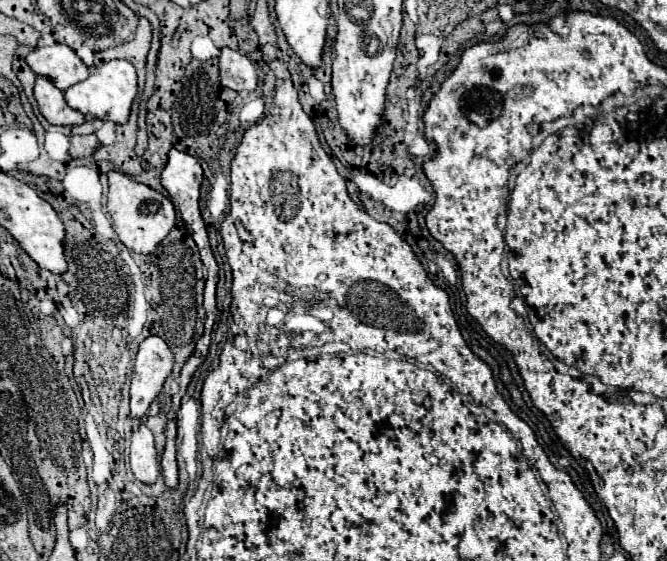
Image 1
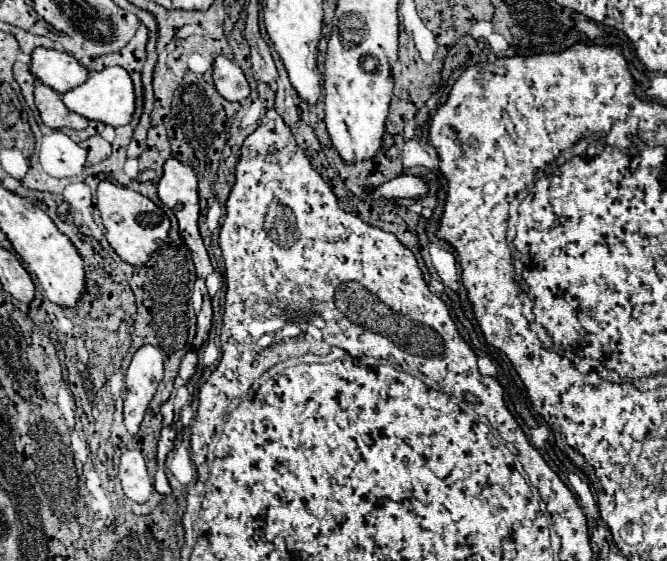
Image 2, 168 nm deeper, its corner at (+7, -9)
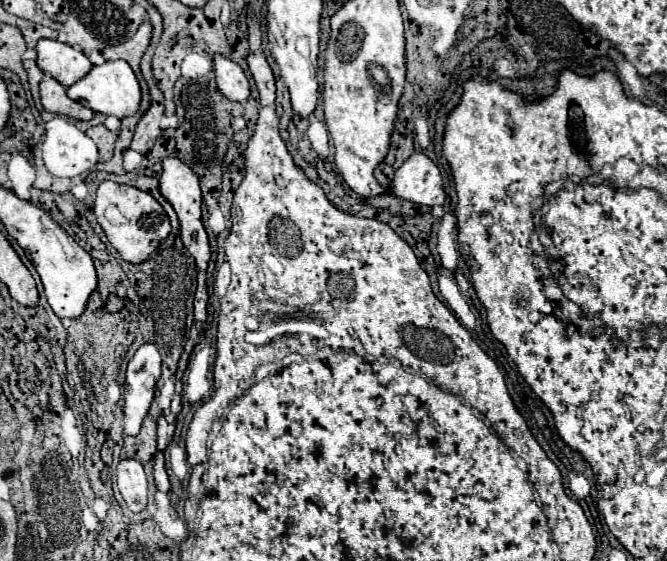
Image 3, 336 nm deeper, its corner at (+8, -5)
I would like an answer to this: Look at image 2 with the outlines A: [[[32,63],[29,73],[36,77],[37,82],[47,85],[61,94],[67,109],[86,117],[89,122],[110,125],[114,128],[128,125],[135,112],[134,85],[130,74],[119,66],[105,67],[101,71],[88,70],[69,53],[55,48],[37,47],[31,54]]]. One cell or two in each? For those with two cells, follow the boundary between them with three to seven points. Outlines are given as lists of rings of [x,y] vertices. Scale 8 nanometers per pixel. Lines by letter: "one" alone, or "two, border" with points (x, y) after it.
A: two, border (89, 70), (83, 82), (61, 94)

